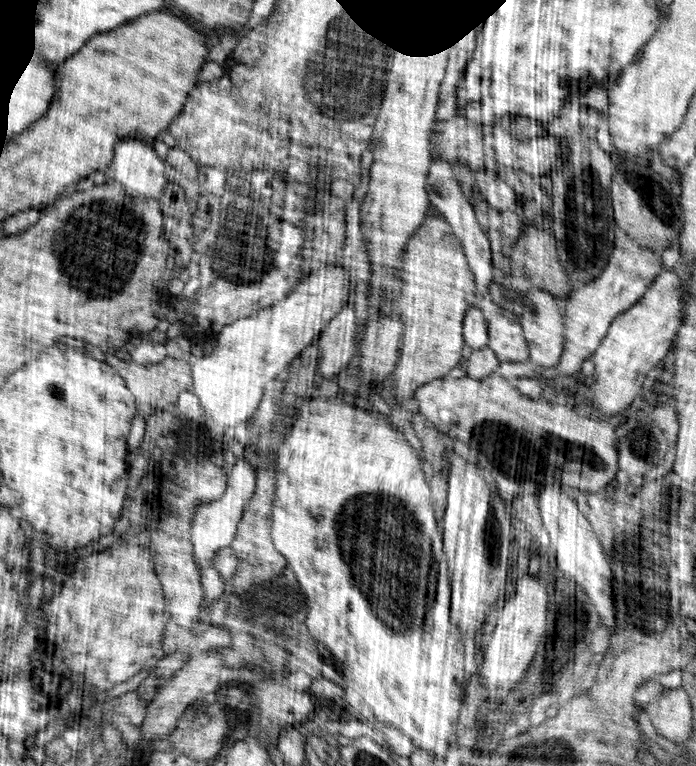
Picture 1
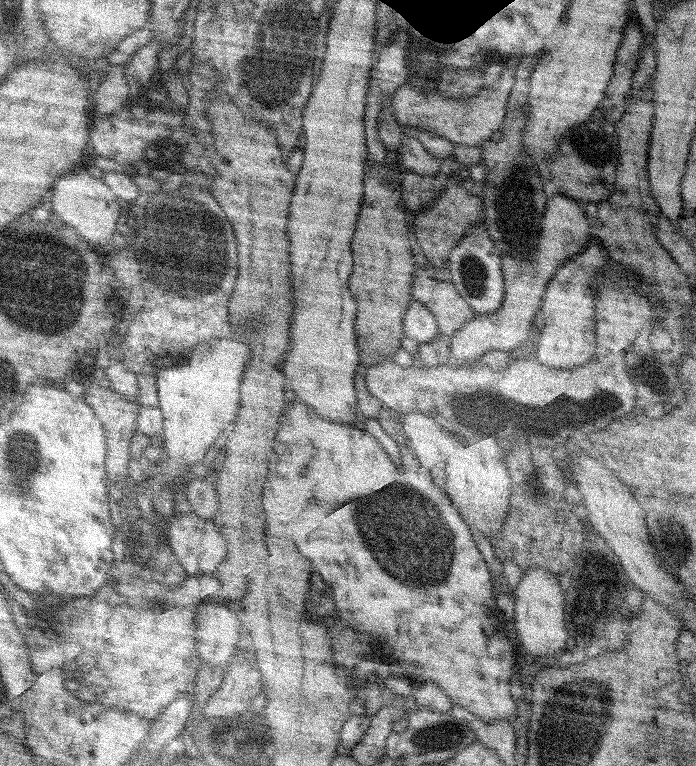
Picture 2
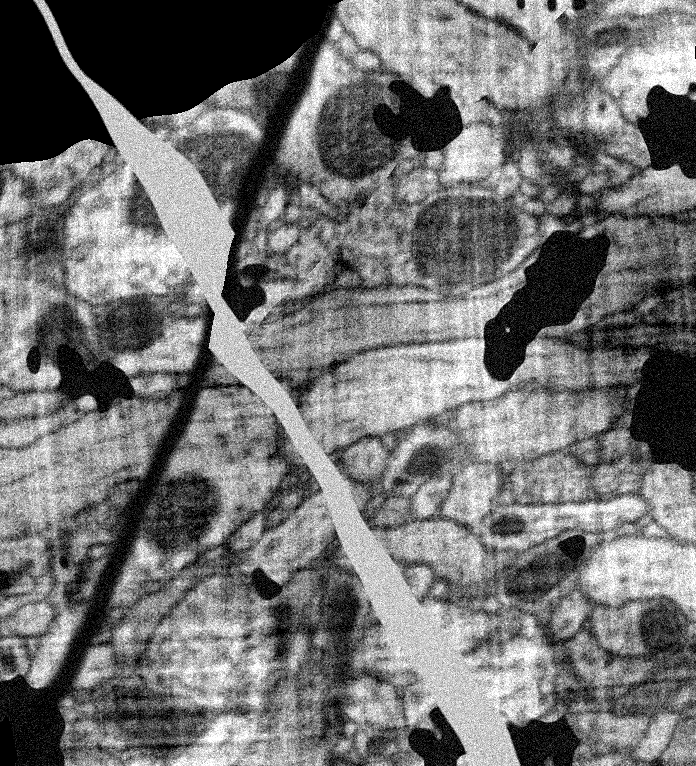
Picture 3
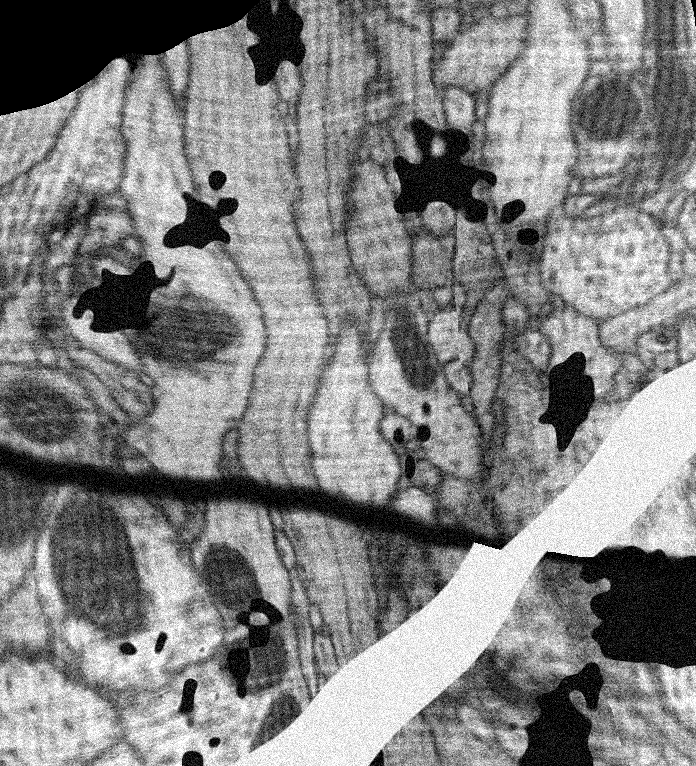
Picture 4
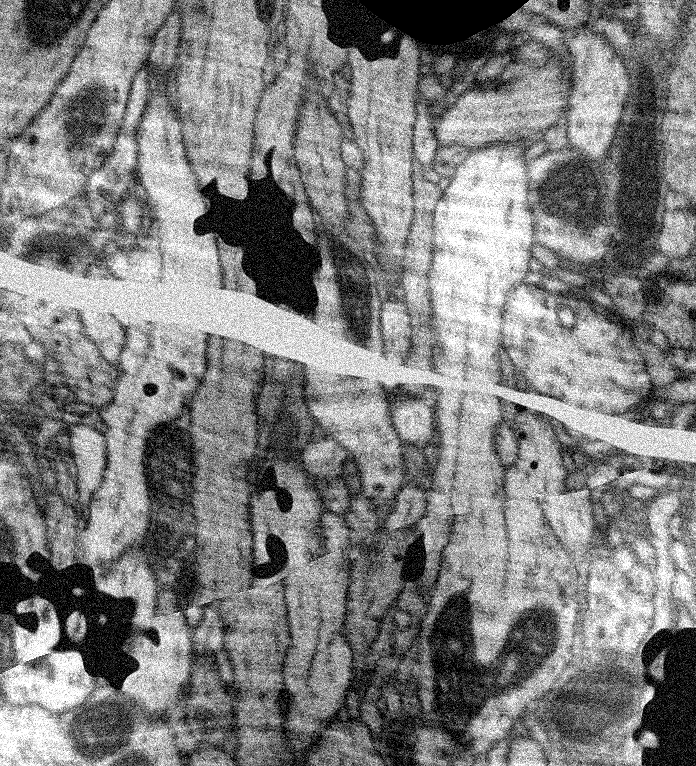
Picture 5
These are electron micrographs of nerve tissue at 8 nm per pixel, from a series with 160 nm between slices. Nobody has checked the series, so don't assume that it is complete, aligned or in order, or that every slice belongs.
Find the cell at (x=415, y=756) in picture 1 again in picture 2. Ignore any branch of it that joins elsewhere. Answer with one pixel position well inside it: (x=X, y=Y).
(x=498, y=735)

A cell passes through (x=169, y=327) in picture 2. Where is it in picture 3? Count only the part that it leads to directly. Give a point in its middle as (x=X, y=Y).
(x=460, y=238)

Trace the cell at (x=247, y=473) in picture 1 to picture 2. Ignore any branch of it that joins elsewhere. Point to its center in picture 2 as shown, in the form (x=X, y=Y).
(x=200, y=545)

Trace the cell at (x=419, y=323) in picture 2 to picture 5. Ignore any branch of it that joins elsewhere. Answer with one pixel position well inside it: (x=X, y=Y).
(x=415, y=421)

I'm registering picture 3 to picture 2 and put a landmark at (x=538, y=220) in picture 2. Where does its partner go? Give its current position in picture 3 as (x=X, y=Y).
(x=574, y=581)

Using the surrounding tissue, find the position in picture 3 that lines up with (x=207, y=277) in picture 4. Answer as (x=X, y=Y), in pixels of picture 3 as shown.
(x=534, y=238)

